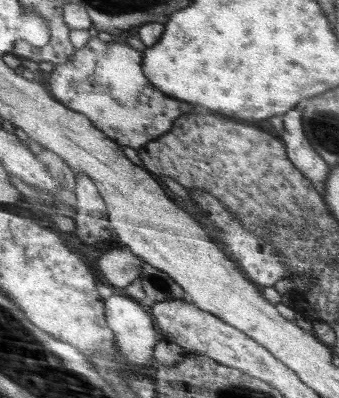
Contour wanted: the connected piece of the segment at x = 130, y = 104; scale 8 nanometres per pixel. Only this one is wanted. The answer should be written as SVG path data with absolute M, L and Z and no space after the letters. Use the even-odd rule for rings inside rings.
M91 37L86 45L76 50L76 54L71 61L57 65L57 68L47 75L47 85L54 94L54 98L62 102L65 106L73 108L75 111L88 115L97 127L101 128L107 135L112 136L123 147L132 147L138 150L147 142L153 142L160 135L172 129L177 118L189 113L193 107L185 101L171 99L157 91L155 84L147 78L143 70L144 54L139 52L119 38L115 43L107 44L101 39Z

